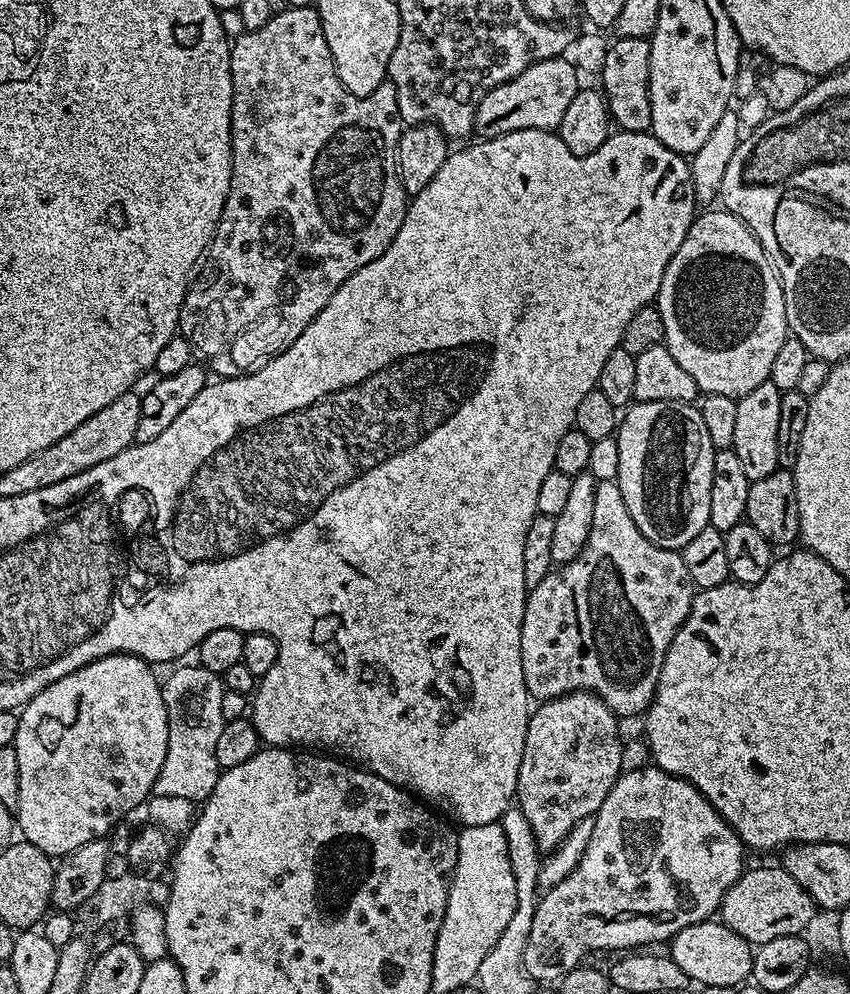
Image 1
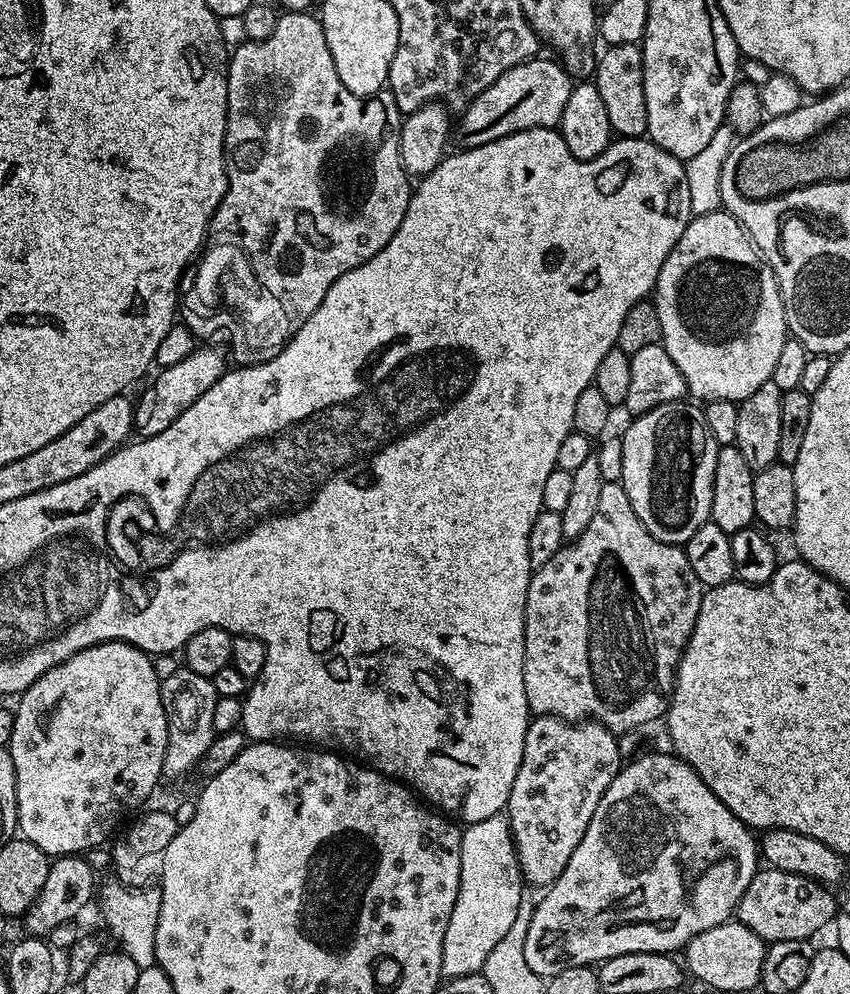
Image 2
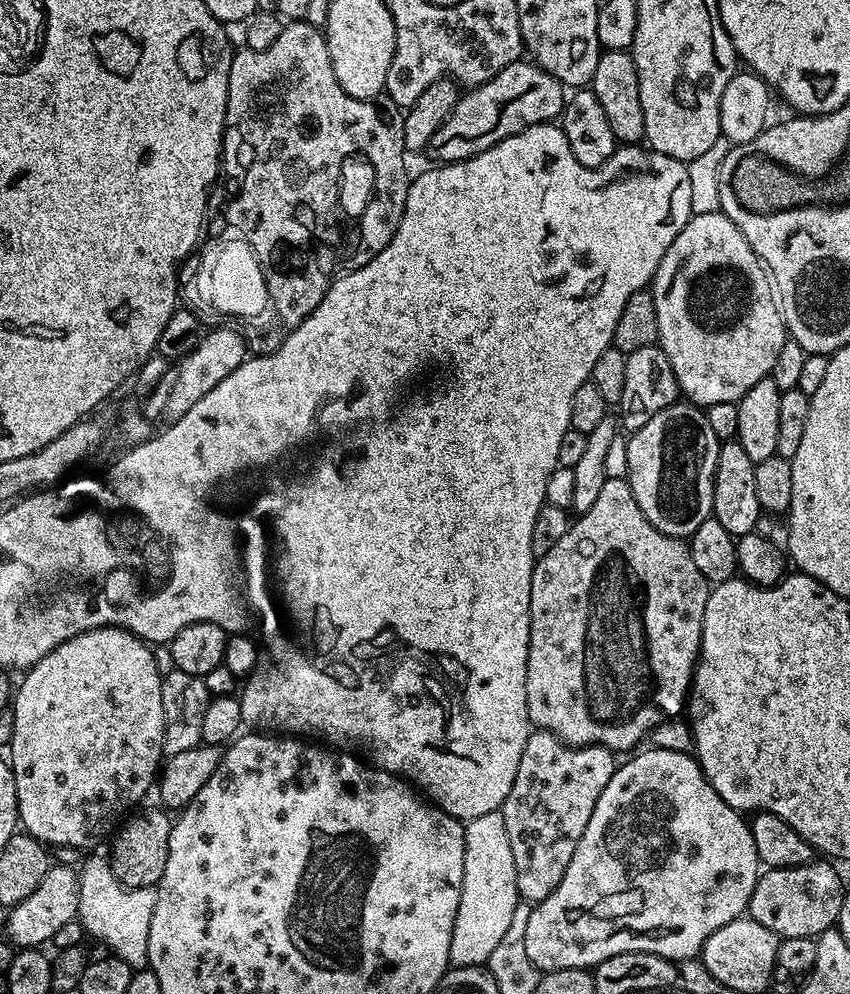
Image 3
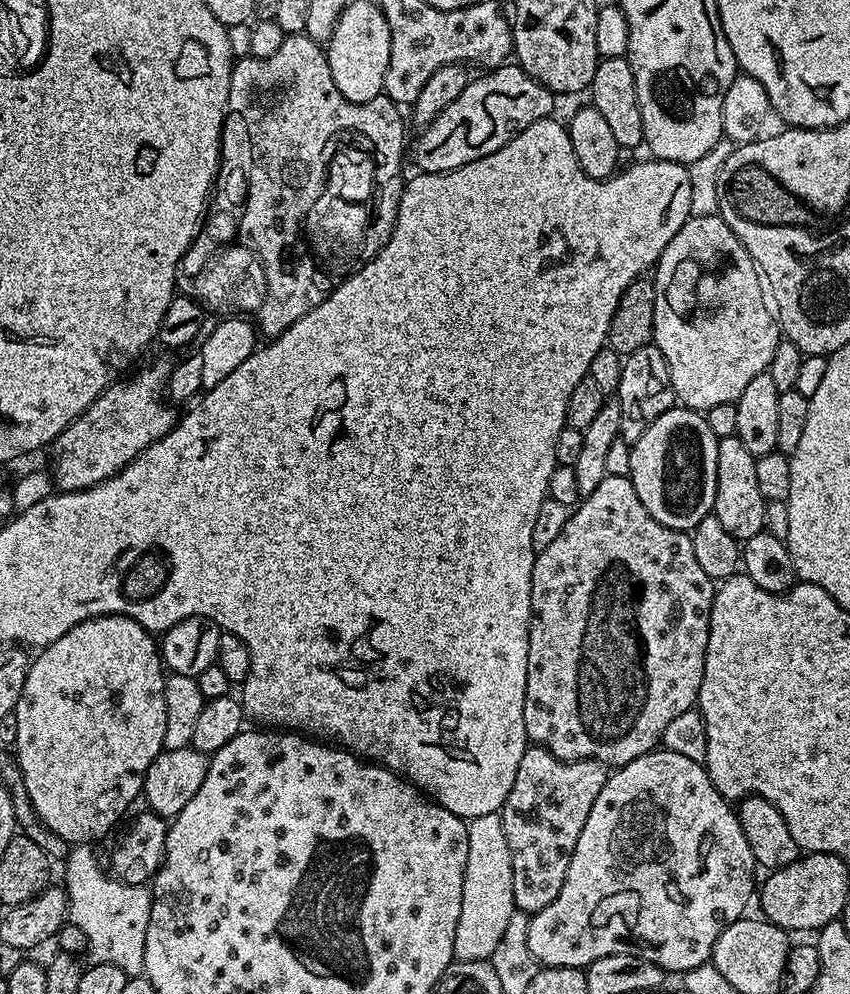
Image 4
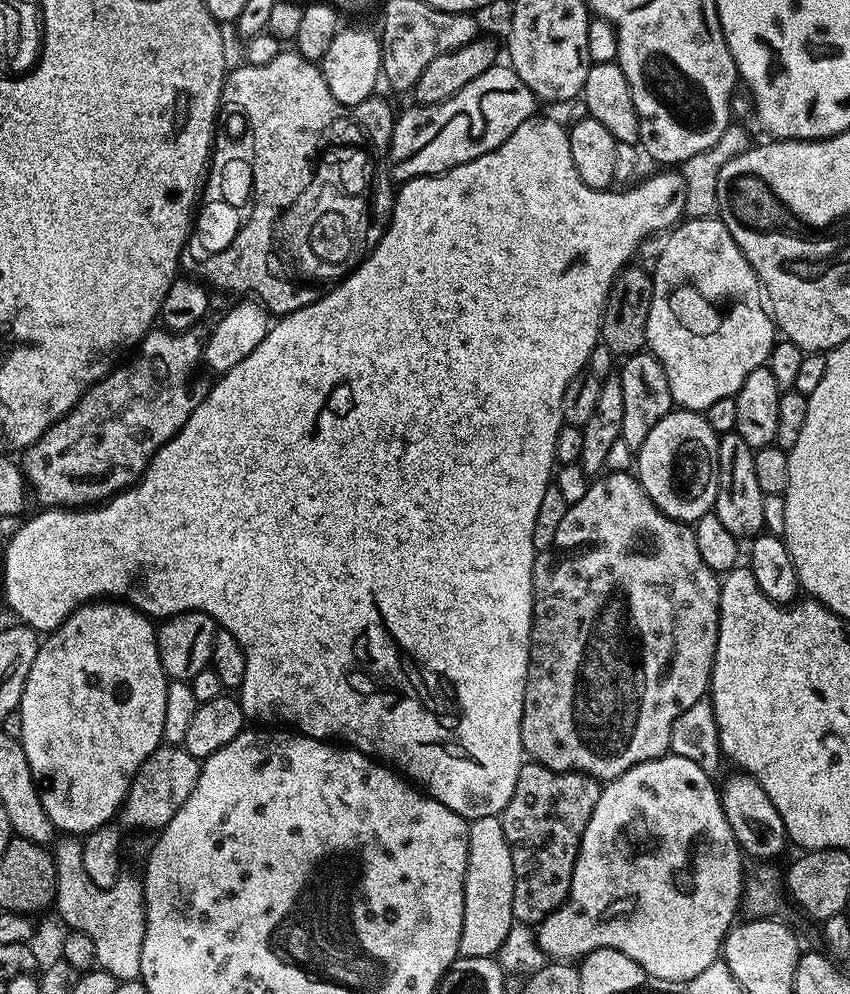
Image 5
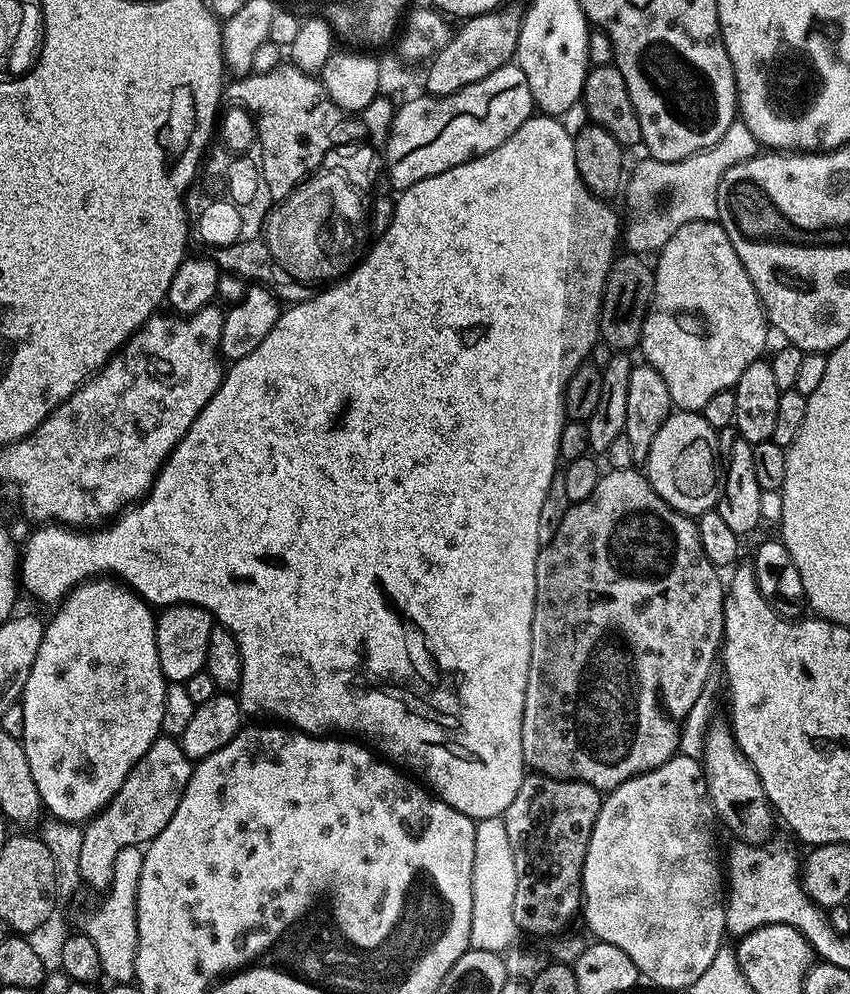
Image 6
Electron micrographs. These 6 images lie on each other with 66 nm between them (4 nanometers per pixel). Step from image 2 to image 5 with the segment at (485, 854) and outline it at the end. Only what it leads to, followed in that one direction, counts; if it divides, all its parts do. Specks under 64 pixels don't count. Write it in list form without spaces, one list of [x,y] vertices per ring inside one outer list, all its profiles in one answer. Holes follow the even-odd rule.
[[[487,816],[471,821],[468,826],[468,869],[464,879],[464,917],[460,956],[495,957],[502,946],[512,918],[514,902],[514,862],[512,845],[506,842],[499,816]]]

